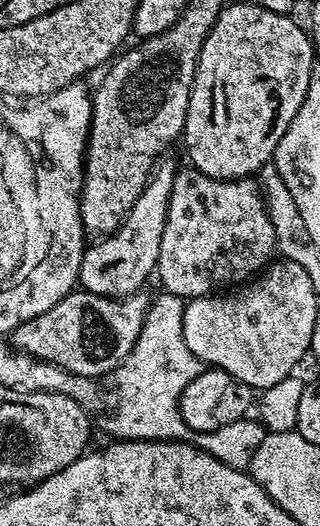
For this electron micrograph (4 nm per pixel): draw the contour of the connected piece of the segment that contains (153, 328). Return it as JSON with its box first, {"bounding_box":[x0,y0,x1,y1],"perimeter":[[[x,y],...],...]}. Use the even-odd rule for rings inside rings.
{"bounding_box":[104,293,202,441],"perimeter":[[[167,293],[153,298],[148,305],[146,321],[142,325],[142,333],[130,349],[130,353],[121,361],[119,367],[112,372],[110,382],[116,390],[116,404],[112,407],[112,416],[105,421],[104,427],[112,434],[116,441],[131,441],[133,439],[155,439],[157,441],[176,441],[181,438],[180,431],[185,430],[185,425],[180,420],[179,401],[180,394],[190,385],[192,379],[197,379],[202,370],[202,364],[184,340],[182,321],[184,320],[185,300]]]}

